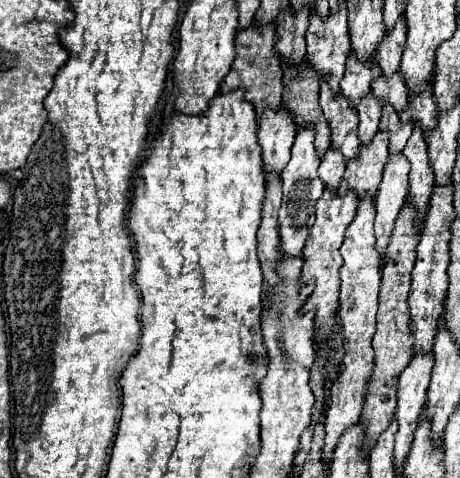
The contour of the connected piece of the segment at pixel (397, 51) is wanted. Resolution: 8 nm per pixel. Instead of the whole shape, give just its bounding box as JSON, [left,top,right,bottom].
[372,18,406,78]

